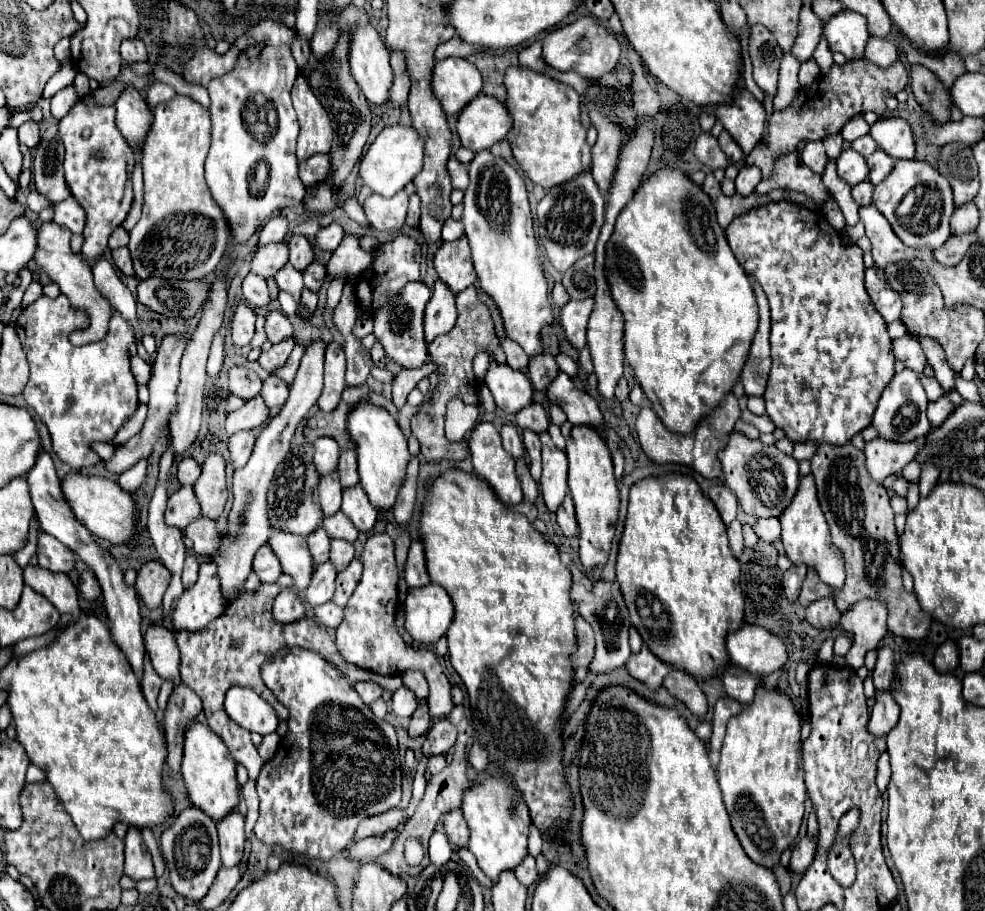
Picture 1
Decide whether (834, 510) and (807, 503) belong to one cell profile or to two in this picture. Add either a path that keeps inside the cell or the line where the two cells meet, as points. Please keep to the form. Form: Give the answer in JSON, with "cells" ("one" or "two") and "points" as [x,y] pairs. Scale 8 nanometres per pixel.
{"cells":"two","points":[[811,473],[813,473],[816,480],[817,496],[830,530],[832,545],[835,545],[841,551],[844,558],[846,578],[843,587],[839,589]]}

